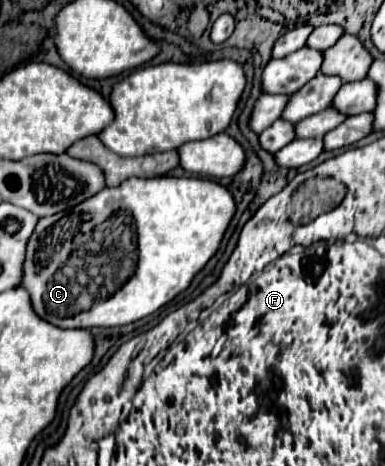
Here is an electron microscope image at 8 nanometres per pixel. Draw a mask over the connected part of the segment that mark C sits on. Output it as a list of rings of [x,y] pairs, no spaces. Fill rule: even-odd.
[[[131,177],[131,179],[125,179],[123,185],[119,187],[107,187],[107,189],[101,189],[95,197],[89,197],[85,199],[83,203],[75,205],[73,211],[61,211],[61,213],[55,213],[55,215],[47,215],[47,217],[41,217],[35,225],[35,231],[33,235],[29,237],[29,243],[27,243],[27,249],[25,249],[25,261],[23,261],[23,275],[21,275],[21,287],[29,293],[31,297],[31,305],[33,305],[33,311],[45,319],[47,323],[51,325],[57,325],[57,327],[79,327],[79,329],[91,329],[91,327],[117,327],[117,325],[127,325],[127,323],[133,323],[137,319],[143,319],[151,313],[155,313],[161,305],[169,303],[177,293],[185,291],[191,283],[191,279],[195,277],[195,273],[199,273],[205,263],[211,259],[211,255],[217,251],[219,243],[221,243],[221,237],[231,221],[235,213],[235,201],[231,197],[231,193],[221,187],[219,183],[215,181],[209,181],[209,179],[199,179],[199,177],[151,177],[151,179],[141,179],[141,177]],[[109,215],[129,215],[133,219],[133,235],[131,233],[123,233],[123,229],[111,229],[109,227]]]

